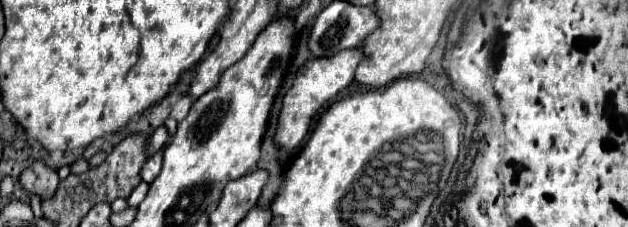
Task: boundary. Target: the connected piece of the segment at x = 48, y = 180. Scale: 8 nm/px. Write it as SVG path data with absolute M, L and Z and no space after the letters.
M33 162L19 176L19 184L27 194L37 194L41 200L45 200L57 192L59 176L55 170L47 168L43 162Z

